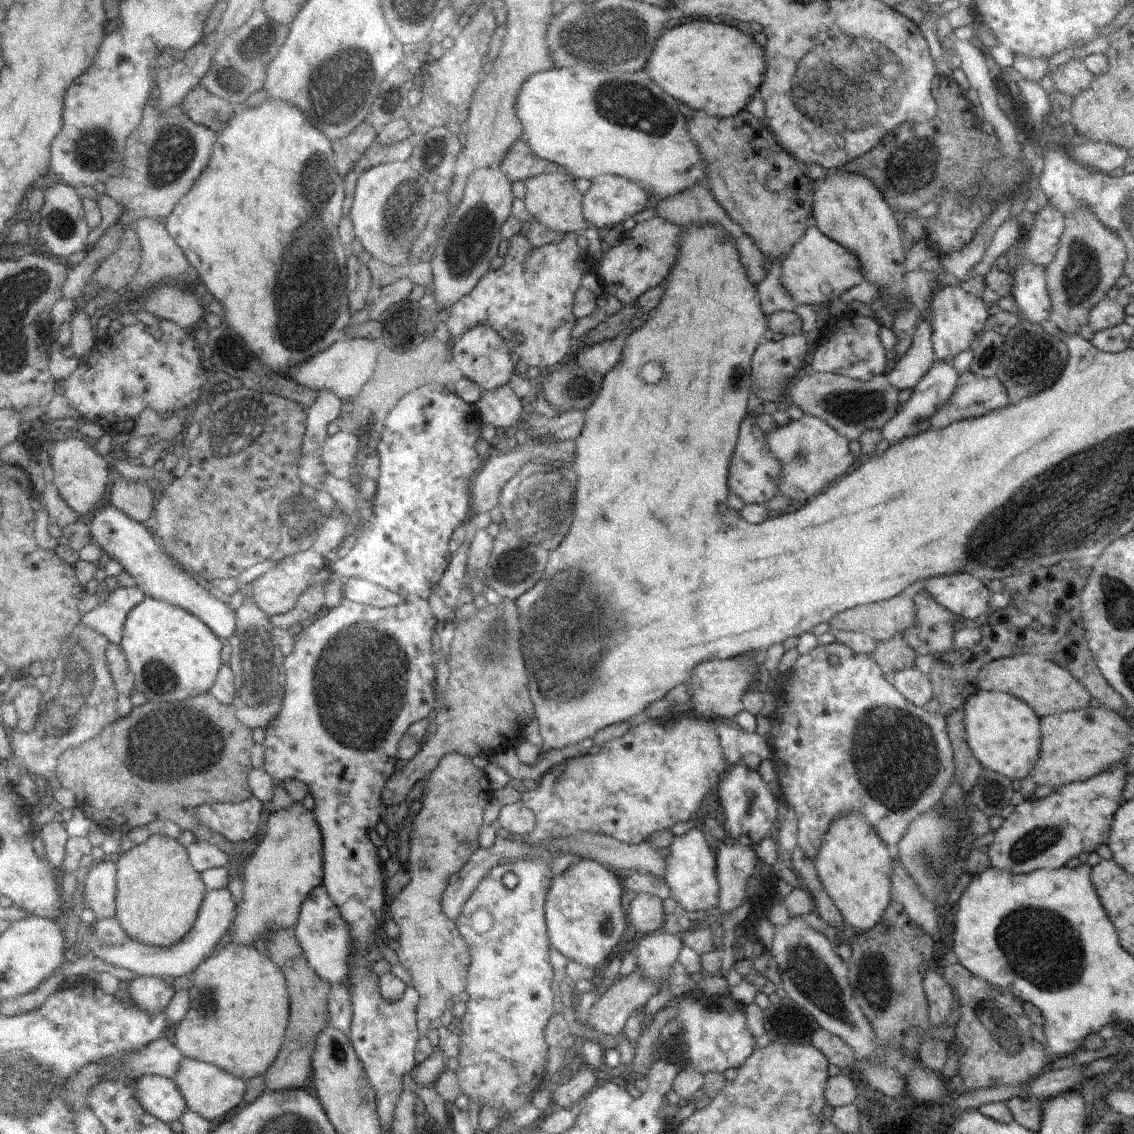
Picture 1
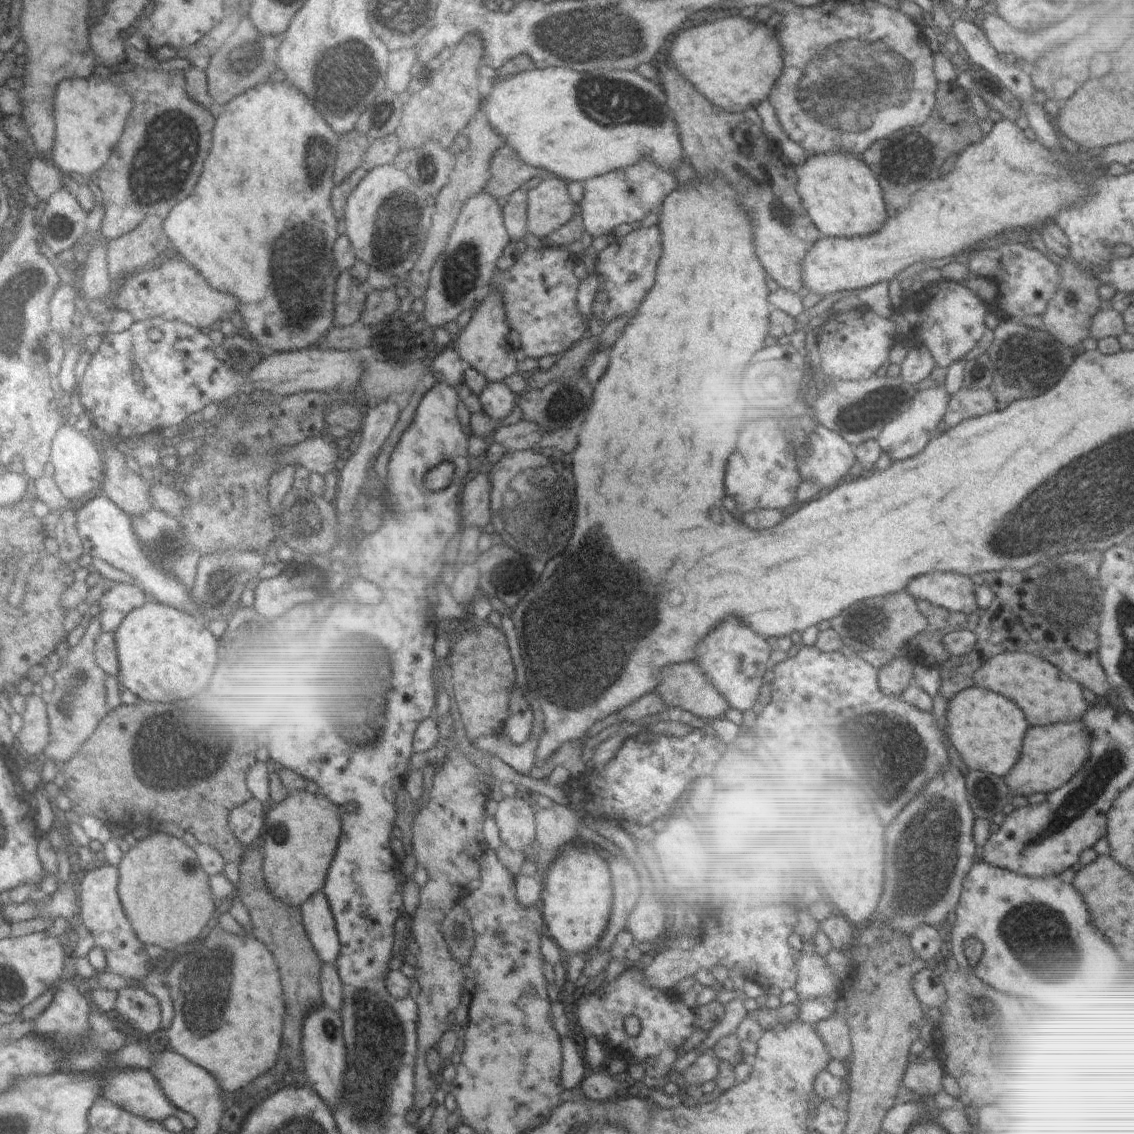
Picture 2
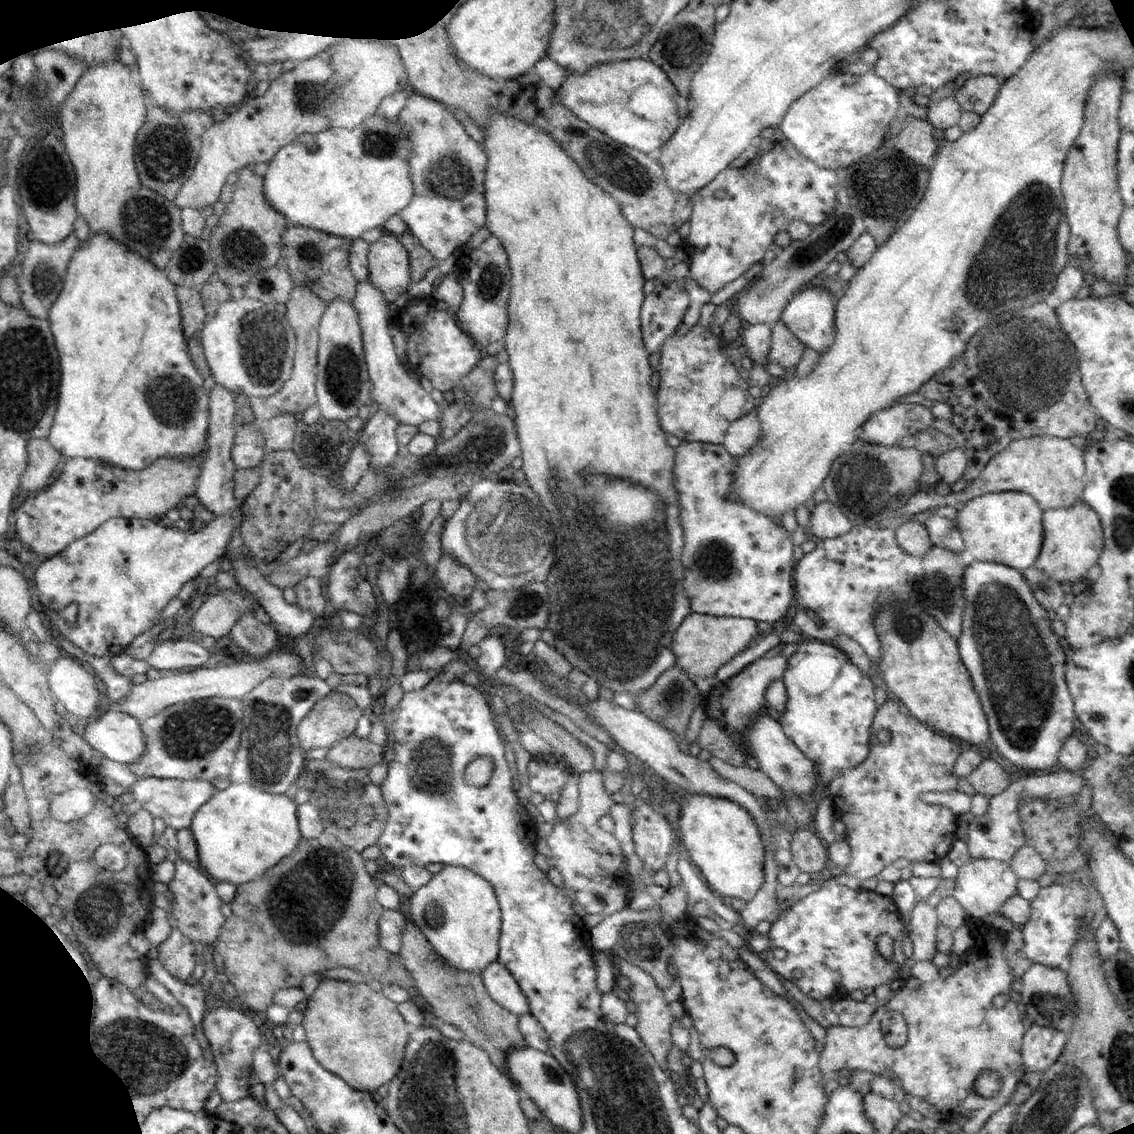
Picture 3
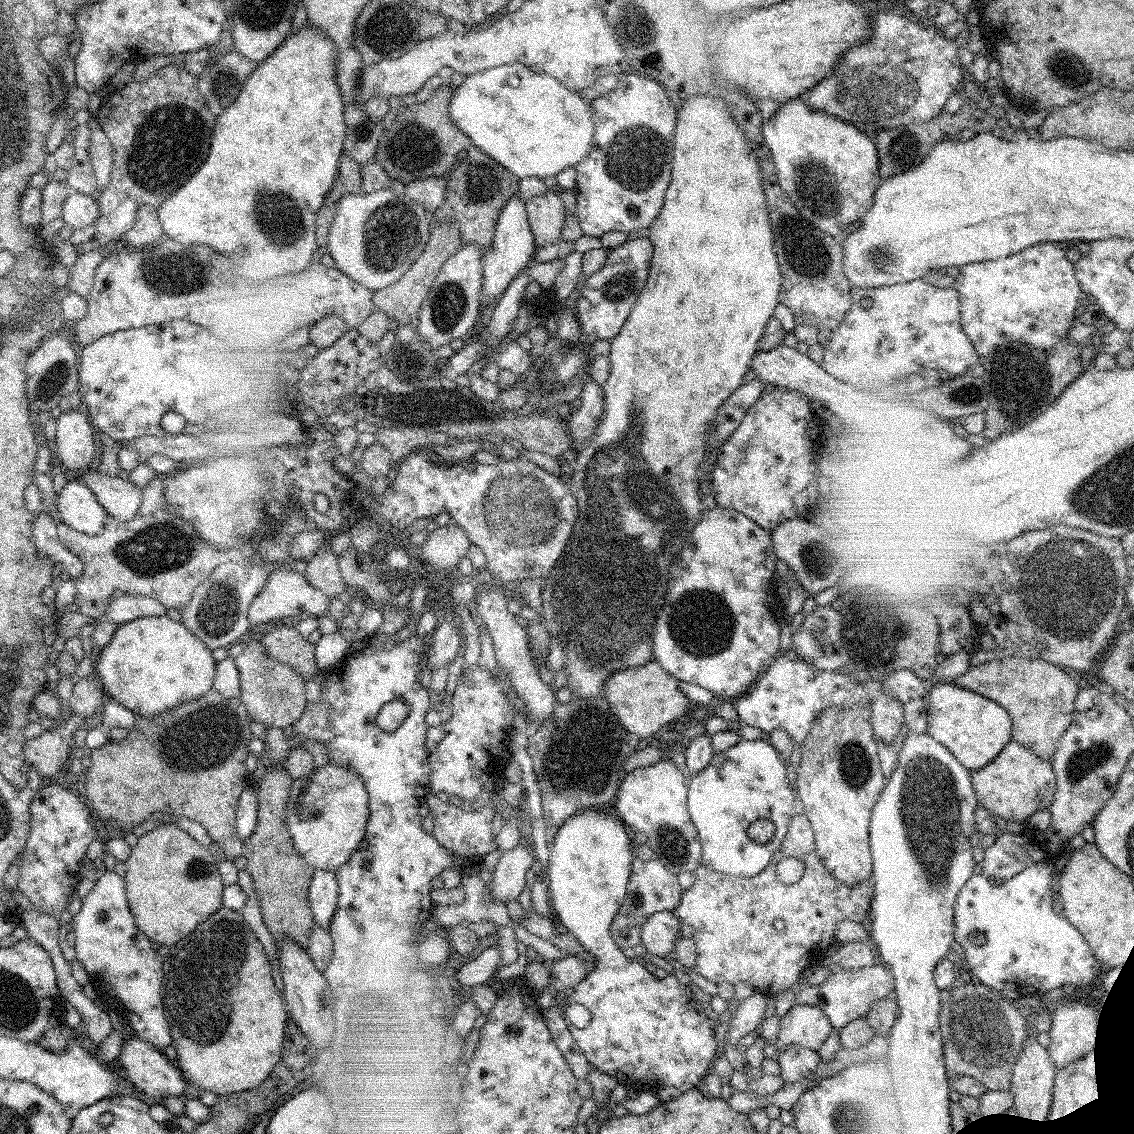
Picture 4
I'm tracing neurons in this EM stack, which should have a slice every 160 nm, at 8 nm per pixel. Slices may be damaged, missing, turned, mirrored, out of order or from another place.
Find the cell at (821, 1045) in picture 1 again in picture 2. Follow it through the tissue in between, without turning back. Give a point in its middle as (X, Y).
(835, 1031)

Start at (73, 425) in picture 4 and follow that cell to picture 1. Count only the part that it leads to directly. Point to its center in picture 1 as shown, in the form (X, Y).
(80, 474)

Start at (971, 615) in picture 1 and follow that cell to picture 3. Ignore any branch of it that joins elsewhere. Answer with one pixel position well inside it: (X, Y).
(895, 423)

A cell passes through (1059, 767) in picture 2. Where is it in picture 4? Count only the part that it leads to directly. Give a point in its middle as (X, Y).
(1016, 784)

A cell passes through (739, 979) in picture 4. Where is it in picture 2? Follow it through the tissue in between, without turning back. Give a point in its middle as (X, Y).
(752, 907)

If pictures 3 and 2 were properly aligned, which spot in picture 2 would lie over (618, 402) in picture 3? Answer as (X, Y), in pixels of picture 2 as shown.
(687, 443)

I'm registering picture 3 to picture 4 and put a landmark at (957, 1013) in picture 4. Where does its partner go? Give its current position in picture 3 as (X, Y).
(1116, 790)

